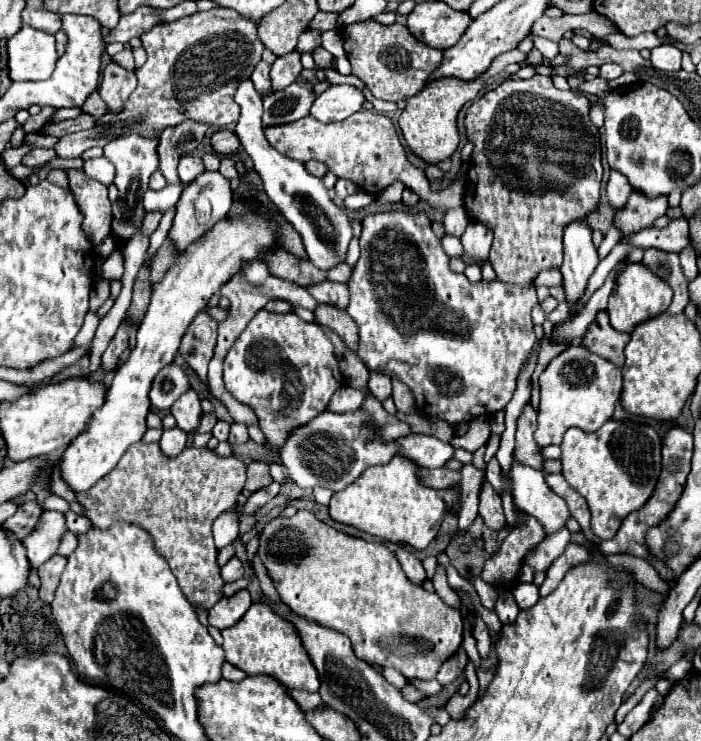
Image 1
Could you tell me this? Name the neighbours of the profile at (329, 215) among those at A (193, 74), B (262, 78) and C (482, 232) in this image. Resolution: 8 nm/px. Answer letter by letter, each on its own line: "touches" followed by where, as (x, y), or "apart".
A: touches (236, 102)
B: touches (255, 88)
C: apart

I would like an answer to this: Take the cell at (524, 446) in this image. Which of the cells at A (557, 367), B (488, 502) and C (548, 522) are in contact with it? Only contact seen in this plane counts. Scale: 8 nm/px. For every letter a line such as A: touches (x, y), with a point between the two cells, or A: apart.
A: touches (535, 431)
B: apart
C: touches (528, 466)

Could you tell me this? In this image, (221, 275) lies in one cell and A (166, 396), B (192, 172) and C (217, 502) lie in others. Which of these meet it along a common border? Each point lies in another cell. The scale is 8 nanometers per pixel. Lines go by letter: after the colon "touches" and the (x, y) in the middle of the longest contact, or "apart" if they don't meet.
A: touches (153, 379)
B: apart
C: touches (110, 470)

